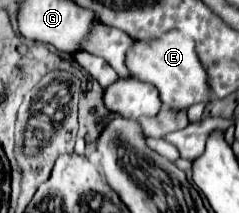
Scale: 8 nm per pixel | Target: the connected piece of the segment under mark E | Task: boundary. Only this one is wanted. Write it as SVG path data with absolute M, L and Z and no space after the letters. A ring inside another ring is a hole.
M171 31L153 43L137 41L133 45L133 51L129 51L127 59L129 59L133 75L139 81L155 85L159 89L159 97L163 105L167 105L173 111L189 109L195 103L207 105L215 99L209 85L209 75L197 57L193 39L181 35L179 31Z

